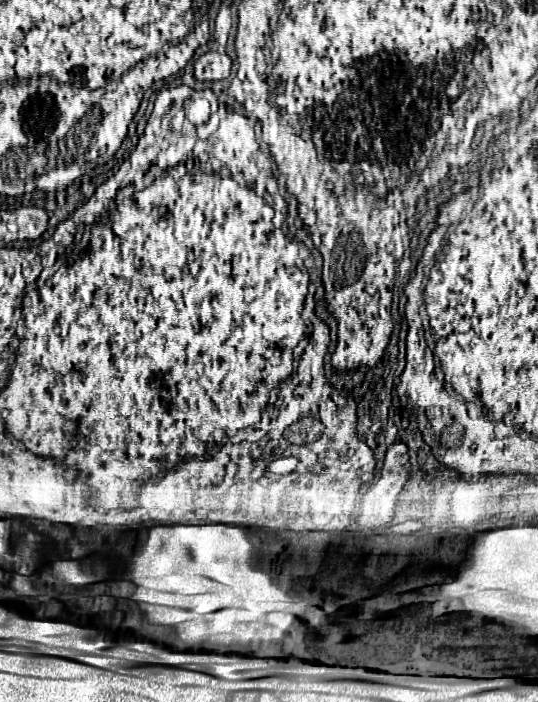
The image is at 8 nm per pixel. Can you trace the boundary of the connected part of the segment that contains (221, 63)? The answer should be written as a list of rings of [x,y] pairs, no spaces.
[[[208,50],[206,54],[202,54],[196,60],[194,76],[196,76],[196,80],[202,80],[202,82],[224,80],[230,76],[230,66],[232,66],[232,60],[226,52]]]

